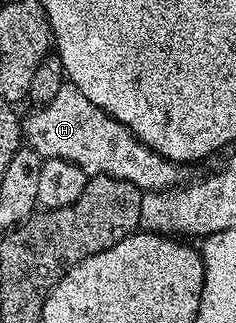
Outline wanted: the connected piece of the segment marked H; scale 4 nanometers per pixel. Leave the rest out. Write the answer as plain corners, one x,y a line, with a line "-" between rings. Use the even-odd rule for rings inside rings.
69,81
63,82
60,93
56,93
52,101
43,103
34,109
27,119
25,116
20,126
25,142
37,155
41,155
43,159
72,161
77,167
84,169
90,177
95,175
116,177
120,181
128,181
136,185
141,192
169,192
177,188
179,186
177,183
182,179
181,173
178,172
181,171
179,164
145,147
123,123
116,121
108,113
104,113
104,109
92,105
92,101
88,101
88,97
84,97
84,93
80,93
80,89
76,89

